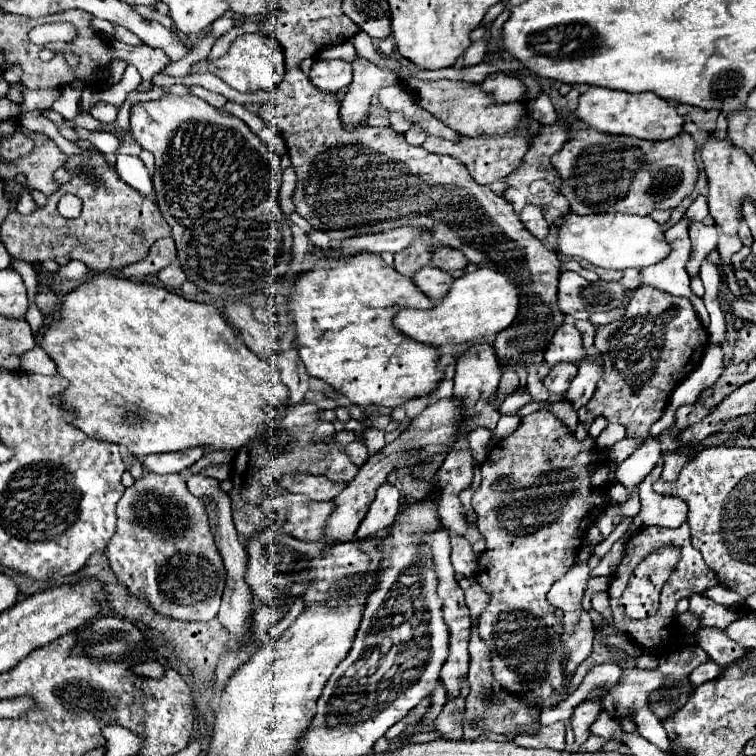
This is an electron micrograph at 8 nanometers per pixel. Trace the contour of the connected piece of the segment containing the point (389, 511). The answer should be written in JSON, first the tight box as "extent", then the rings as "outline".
{"extent":[357,484,401,538],"outline":[[[383,484],[377,490],[377,496],[367,512],[367,516],[363,518],[361,526],[357,528],[357,538],[369,538],[373,534],[377,534],[379,530],[385,530],[393,524],[397,512],[401,508],[401,494],[395,486],[391,484]]]}

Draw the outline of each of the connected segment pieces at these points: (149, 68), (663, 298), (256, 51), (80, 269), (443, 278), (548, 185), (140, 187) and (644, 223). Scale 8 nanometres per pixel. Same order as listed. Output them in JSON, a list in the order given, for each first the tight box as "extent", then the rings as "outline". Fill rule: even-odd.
[{"extent":[109,40,171,82],"outline":[[[113,40],[109,48],[113,54],[113,60],[121,58],[127,64],[133,64],[141,72],[145,82],[149,82],[153,74],[161,72],[163,68],[167,68],[171,64],[171,58],[161,48],[151,48],[151,46],[135,48],[135,46],[117,42],[117,40]]]},{"extent":[577,284,707,440],"outline":[[[645,284],[633,292],[621,320],[597,328],[595,348],[603,358],[603,376],[589,404],[577,412],[579,422],[591,426],[595,418],[603,416],[623,424],[627,436],[641,440],[663,416],[673,390],[699,366],[707,348],[707,330],[689,298],[671,296]]]},{"extent":[193,34,285,92],"outline":[[[241,34],[233,40],[229,52],[217,60],[203,60],[193,64],[193,74],[211,72],[219,76],[225,84],[239,92],[275,92],[277,86],[283,82],[285,76],[285,62],[283,62],[283,48],[279,42],[267,34]]]},{"extent":[53,260,89,280],"outline":[[[71,260],[71,262],[67,262],[65,266],[61,266],[61,270],[59,270],[57,274],[53,274],[53,278],[63,278],[63,280],[67,280],[67,278],[71,278],[71,280],[85,280],[85,278],[87,278],[87,272],[89,272],[89,268],[87,268],[83,262]]]},{"extent":[413,266,453,302],"outline":[[[425,266],[421,268],[415,276],[413,276],[413,282],[435,302],[439,302],[451,288],[451,282],[453,282],[453,276],[439,270],[439,268],[433,268],[433,266]]]},{"extent":[503,120,569,214],"outline":[[[557,120],[555,124],[551,126],[545,126],[541,124],[539,126],[539,132],[535,132],[535,140],[531,142],[531,148],[527,150],[521,166],[511,174],[507,176],[507,184],[509,188],[503,192],[503,196],[513,204],[513,210],[517,214],[521,214],[521,210],[527,206],[527,204],[535,204],[535,206],[547,206],[551,204],[551,200],[559,194],[559,186],[561,186],[561,178],[559,174],[555,172],[555,168],[551,166],[551,154],[559,152],[561,146],[567,142],[567,130],[569,130],[569,124],[567,120]],[[537,182],[537,192],[533,196],[533,190],[531,186]]]},{"extent":[115,154,153,196],"outline":[[[117,154],[117,166],[115,172],[119,174],[119,178],[125,184],[131,184],[131,188],[135,188],[141,196],[153,196],[153,182],[143,166],[143,162],[137,156],[123,156]]]},{"extent":[557,212,671,270],"outline":[[[569,212],[561,226],[559,226],[559,252],[557,256],[561,260],[565,258],[583,258],[589,260],[595,266],[601,268],[613,268],[613,270],[627,270],[627,268],[647,268],[651,264],[657,264],[659,260],[667,258],[671,252],[671,244],[665,238],[665,230],[661,224],[657,224],[651,216],[629,216],[629,214],[591,214],[591,216],[577,216]]]}]

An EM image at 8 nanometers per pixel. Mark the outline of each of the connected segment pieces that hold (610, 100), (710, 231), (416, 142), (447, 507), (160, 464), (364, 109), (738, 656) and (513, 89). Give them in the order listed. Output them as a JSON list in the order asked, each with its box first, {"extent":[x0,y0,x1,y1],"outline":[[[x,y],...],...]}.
[{"extent":[577,86,685,140],"outline":[[[591,86],[585,94],[581,94],[579,106],[577,106],[577,118],[595,130],[609,132],[609,134],[635,136],[643,140],[671,140],[673,136],[679,136],[683,132],[683,124],[685,124],[683,116],[677,114],[675,104],[651,92],[629,94],[629,92],[607,90],[597,86]]]},{"extent":[687,222,719,276],"outline":[[[693,222],[689,228],[689,236],[691,236],[691,256],[687,262],[687,272],[689,272],[689,276],[697,276],[701,262],[707,258],[707,254],[711,250],[717,248],[719,234],[717,234],[715,226],[705,226],[703,222]]]},{"extent":[405,126,427,146],"outline":[[[412,126],[405,134],[405,140],[413,146],[422,146],[427,135],[417,126]]]},{"extent":[439,448,473,534],"outline":[[[453,448],[447,458],[443,460],[443,466],[439,470],[439,516],[443,526],[453,534],[465,534],[467,520],[459,512],[461,500],[459,492],[469,488],[473,482],[473,456],[469,448]]]},{"extent":[141,448,205,474],"outline":[[[191,448],[185,452],[171,452],[171,454],[147,454],[141,464],[147,472],[155,474],[177,474],[191,464],[195,464],[205,454],[203,448]]]},{"extent":[339,58,397,128],"outline":[[[357,58],[353,62],[353,82],[351,82],[351,86],[341,102],[341,110],[339,110],[343,128],[355,128],[355,126],[365,124],[371,96],[379,88],[391,86],[391,84],[397,84],[395,72],[377,68],[375,64],[371,64],[365,58]]]},{"extent":[697,626,745,668],"outline":[[[701,626],[697,632],[697,642],[699,646],[709,654],[711,660],[715,660],[717,664],[721,664],[723,668],[737,662],[737,660],[743,660],[745,652],[743,648],[739,648],[739,644],[735,644],[723,630],[719,628],[705,628]]]},{"extent":[481,74,525,102],"outline":[[[493,74],[481,84],[487,92],[495,96],[499,102],[511,102],[511,100],[525,100],[525,86],[517,78],[509,78],[503,74]]]}]

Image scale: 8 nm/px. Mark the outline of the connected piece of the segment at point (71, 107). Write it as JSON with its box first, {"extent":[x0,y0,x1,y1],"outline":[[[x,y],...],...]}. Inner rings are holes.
{"extent":[51,82,87,118],"outline":[[[73,82],[73,84],[69,84],[69,86],[65,86],[63,88],[63,96],[51,106],[51,110],[55,110],[57,114],[63,114],[63,118],[65,116],[75,116],[77,112],[79,112],[79,106],[77,106],[77,102],[79,102],[79,96],[81,96],[81,92],[87,88],[87,84],[79,84],[79,82]]]}

